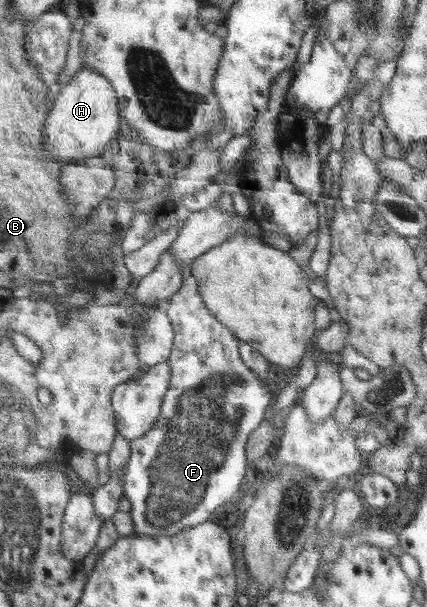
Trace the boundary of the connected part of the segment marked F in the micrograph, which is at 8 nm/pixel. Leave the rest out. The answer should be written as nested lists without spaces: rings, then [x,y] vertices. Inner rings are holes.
[[[192,276],[183,279],[180,292],[176,292],[170,298],[170,301],[165,305],[165,310],[174,329],[173,346],[167,359],[171,371],[168,389],[164,393],[161,410],[157,422],[152,426],[152,429],[137,440],[133,439],[130,442],[130,457],[126,462],[124,477],[121,477],[123,497],[126,497],[131,505],[130,515],[134,522],[134,536],[171,536],[182,532],[183,529],[194,528],[195,525],[202,524],[203,521],[206,521],[220,507],[220,503],[230,501],[234,497],[234,493],[238,491],[238,487],[240,487],[240,483],[244,479],[244,473],[246,473],[248,437],[264,421],[264,411],[266,411],[266,407],[268,407],[272,396],[278,395],[272,393],[270,390],[272,389],[272,385],[266,381],[261,381],[253,371],[248,369],[242,355],[239,353],[239,339],[206,308],[198,292],[198,284],[196,284],[196,280]]]

